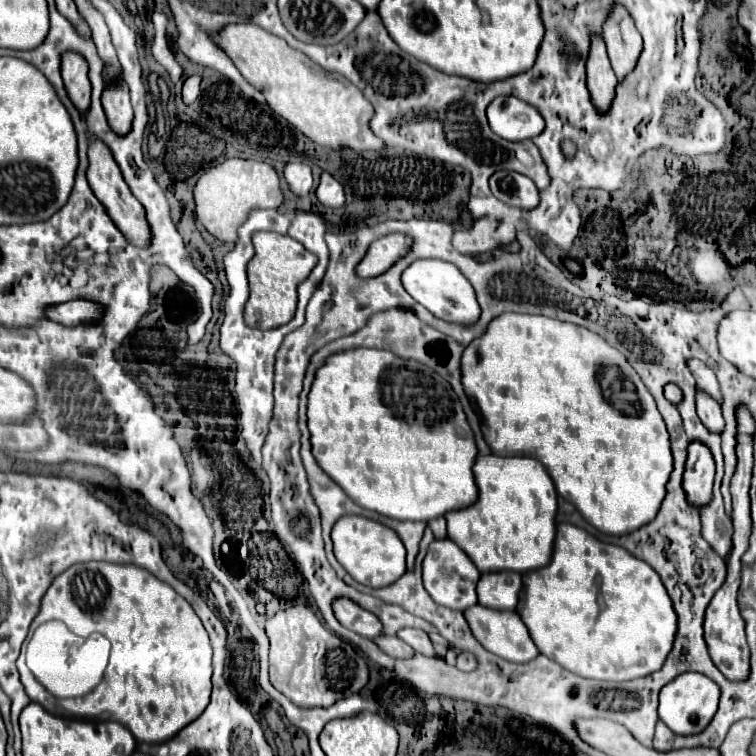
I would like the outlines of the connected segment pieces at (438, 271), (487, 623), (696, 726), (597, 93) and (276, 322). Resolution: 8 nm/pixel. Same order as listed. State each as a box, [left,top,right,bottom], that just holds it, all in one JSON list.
[[401,259,481,325],[463,605,539,663],[659,673,719,735],[587,37,617,111],[245,233,317,329]]

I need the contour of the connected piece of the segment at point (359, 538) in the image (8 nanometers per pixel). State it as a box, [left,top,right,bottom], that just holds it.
[331,515,405,587]

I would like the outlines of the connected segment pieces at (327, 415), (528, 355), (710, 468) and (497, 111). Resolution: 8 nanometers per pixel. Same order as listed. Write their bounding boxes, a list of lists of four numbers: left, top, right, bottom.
[[307,349,477,521],[461,313,673,535],[683,443,715,509],[487,97,545,141]]

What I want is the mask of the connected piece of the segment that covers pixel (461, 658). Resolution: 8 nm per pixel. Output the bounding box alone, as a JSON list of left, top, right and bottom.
[457,653,477,671]

